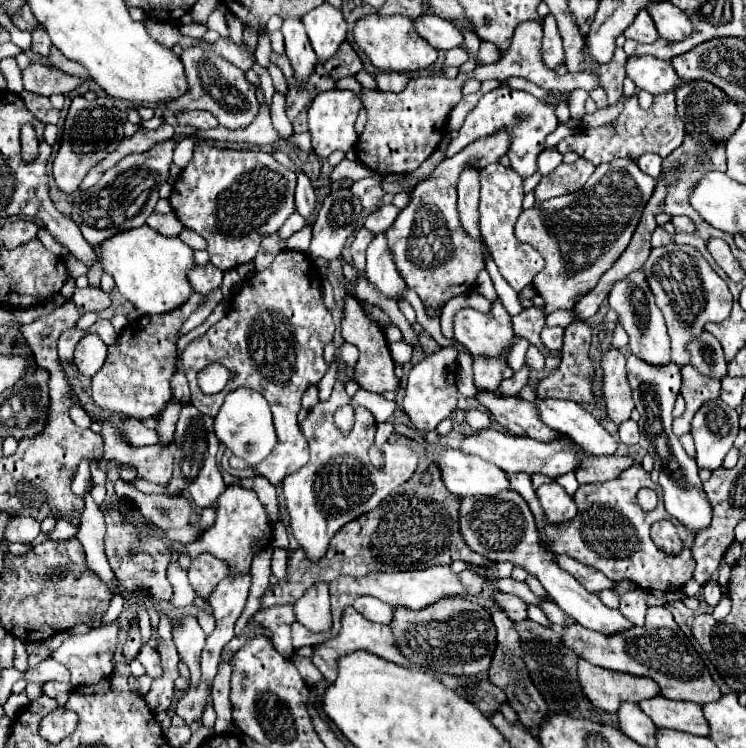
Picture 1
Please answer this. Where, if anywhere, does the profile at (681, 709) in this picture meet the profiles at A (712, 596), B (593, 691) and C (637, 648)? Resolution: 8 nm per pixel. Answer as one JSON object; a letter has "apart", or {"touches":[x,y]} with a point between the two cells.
{"A":"apart","B":{"touches":[648,697]},"C":{"touches":[679,699]}}

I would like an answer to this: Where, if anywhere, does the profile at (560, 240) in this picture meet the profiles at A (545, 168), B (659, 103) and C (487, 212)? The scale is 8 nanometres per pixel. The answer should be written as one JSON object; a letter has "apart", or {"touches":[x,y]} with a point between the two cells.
{"A":"apart","B":{"touches":[616,159]},"C":{"touches":[529,245]}}

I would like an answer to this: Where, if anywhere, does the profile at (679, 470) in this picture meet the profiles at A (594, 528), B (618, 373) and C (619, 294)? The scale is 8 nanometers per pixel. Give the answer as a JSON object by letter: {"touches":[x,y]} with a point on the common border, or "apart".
{"A":{"touches":[674,517]},"B":{"touches":[629,384]},"C":{"touches":[649,362]}}

